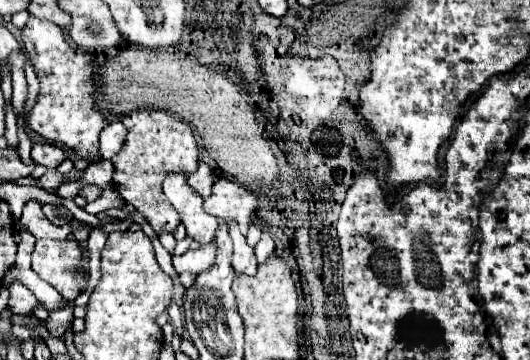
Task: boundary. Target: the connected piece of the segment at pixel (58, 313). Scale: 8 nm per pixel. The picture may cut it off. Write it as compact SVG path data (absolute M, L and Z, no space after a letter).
M67 306L67 308L61 308L61 310L53 310L49 314L49 318L45 320L45 326L47 326L49 334L63 336L67 332L71 320L73 320L73 308Z

